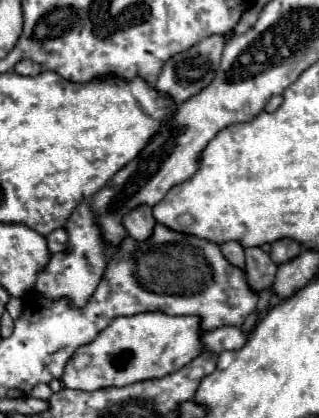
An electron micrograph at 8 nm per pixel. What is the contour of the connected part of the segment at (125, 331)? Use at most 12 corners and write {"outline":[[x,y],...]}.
{"outline":[[115,317],[61,381],[95,391],[165,377],[203,351],[199,317]]}

